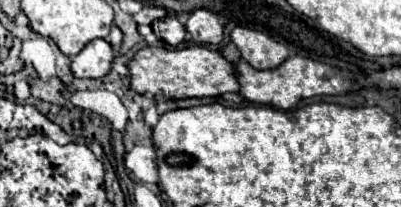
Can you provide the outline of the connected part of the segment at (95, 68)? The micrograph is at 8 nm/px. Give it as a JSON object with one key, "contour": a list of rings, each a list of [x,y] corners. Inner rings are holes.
{"contour":[[[94,39],[76,57],[72,57],[72,63],[70,63],[72,75],[100,79],[110,71],[114,57],[116,53],[112,45],[108,45],[104,39]]]}

